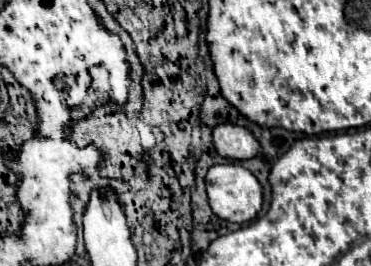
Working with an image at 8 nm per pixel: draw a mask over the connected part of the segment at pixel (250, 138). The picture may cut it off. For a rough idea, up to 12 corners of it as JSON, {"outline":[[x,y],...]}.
{"outline":[[237,124],[215,126],[221,156],[247,160],[259,154],[259,140]]}

